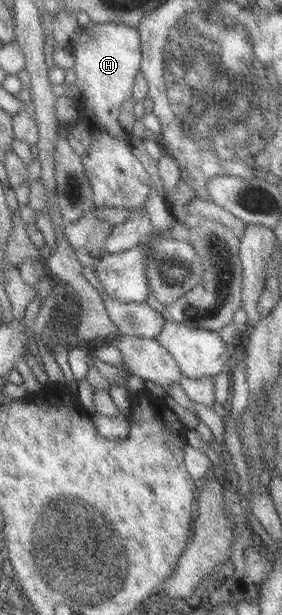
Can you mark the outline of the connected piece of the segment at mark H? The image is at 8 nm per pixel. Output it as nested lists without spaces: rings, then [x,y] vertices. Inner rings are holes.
[[[89,21],[80,28],[77,40],[69,51],[73,53],[72,70],[77,87],[77,118],[69,123],[66,140],[79,156],[87,176],[94,208],[140,207],[149,191],[149,176],[134,156],[129,133],[119,125],[121,104],[129,100],[134,77],[139,72],[140,39],[136,28],[125,24],[102,24]]]

